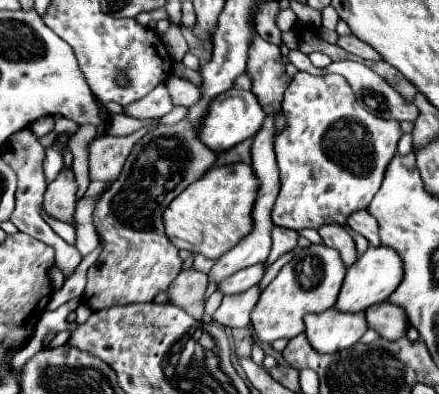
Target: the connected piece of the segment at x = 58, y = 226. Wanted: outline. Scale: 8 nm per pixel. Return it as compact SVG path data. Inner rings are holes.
M42 208L40 210L42 212L42 218L52 226L52 230L60 236L60 238L64 238L66 242L70 242L70 244L74 244L74 240L76 240L76 228L72 226L72 224L68 224L68 222L60 222L58 218L54 218L54 216L50 216L50 214L46 214L46 210Z

